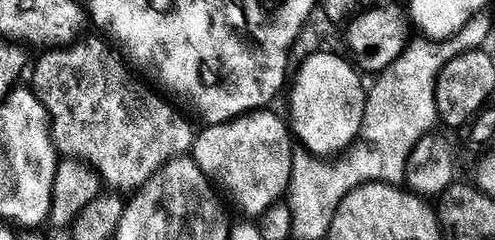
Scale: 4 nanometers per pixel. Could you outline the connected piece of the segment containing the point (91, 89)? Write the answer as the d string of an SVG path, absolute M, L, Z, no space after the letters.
M81 37L68 45L46 50L49 52L38 63L36 60L32 68L31 87L37 99L45 106L45 112L49 114L53 143L57 146L58 156L75 159L92 169L97 179L104 186L106 183L110 187L110 192L134 193L172 159L190 154L190 148L195 142L195 131L189 128L188 121L171 104L164 103L157 95L152 95L140 83L141 79L130 70L126 60L120 54L117 56L104 43L104 38L85 38Z

